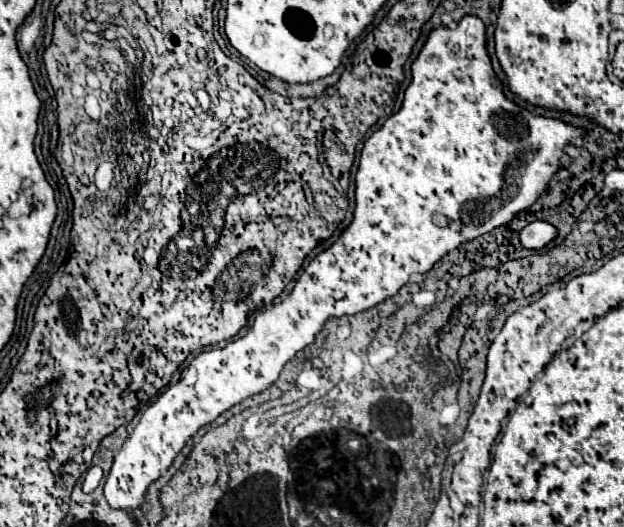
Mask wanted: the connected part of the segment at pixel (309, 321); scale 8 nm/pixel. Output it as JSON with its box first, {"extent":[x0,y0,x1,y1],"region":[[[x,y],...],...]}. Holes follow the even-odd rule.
{"extent":[104,17,584,511],"region":[[[464,17],[464,19],[458,23],[456,29],[444,27],[444,29],[432,31],[430,37],[428,37],[428,41],[426,41],[426,45],[424,45],[424,49],[422,49],[422,53],[420,53],[418,59],[412,63],[412,83],[410,83],[410,87],[406,89],[406,97],[404,97],[402,109],[400,109],[398,113],[394,113],[392,117],[388,117],[386,123],[384,123],[370,139],[366,139],[366,143],[364,143],[362,157],[360,157],[360,167],[358,167],[358,173],[356,173],[356,209],[354,209],[354,221],[352,221],[352,223],[348,225],[348,229],[340,235],[340,241],[336,241],[328,251],[322,251],[320,255],[316,255],[316,257],[310,261],[310,265],[308,265],[308,267],[302,271],[302,275],[298,277],[298,281],[296,281],[292,293],[290,293],[288,297],[284,297],[282,303],[270,307],[270,311],[266,309],[264,313],[260,313],[260,315],[256,317],[254,325],[250,327],[250,331],[248,331],[244,337],[240,337],[240,339],[228,343],[226,347],[218,347],[218,349],[212,349],[212,351],[204,351],[204,353],[200,353],[198,357],[194,357],[194,361],[182,371],[182,379],[180,379],[174,387],[168,387],[168,389],[166,389],[146,411],[144,411],[144,415],[140,417],[140,421],[138,421],[138,425],[134,427],[132,435],[126,439],[126,443],[124,443],[124,445],[120,447],[120,451],[116,453],[114,463],[112,463],[112,469],[110,469],[108,477],[106,477],[106,483],[104,483],[104,497],[106,497],[108,505],[110,505],[110,507],[116,507],[116,509],[126,509],[126,507],[130,507],[130,509],[136,511],[136,509],[142,505],[142,497],[144,497],[144,491],[148,489],[148,485],[160,477],[160,471],[166,471],[166,469],[170,467],[172,459],[174,459],[174,457],[178,455],[178,451],[186,445],[186,441],[188,441],[204,423],[214,421],[222,411],[234,407],[234,405],[240,403],[240,401],[244,401],[248,395],[262,393],[266,387],[270,387],[270,385],[278,379],[278,375],[280,375],[284,363],[288,363],[300,349],[304,349],[306,345],[314,343],[314,337],[316,337],[316,333],[324,327],[326,319],[330,319],[330,317],[342,317],[342,315],[354,315],[354,313],[360,313],[360,311],[364,311],[364,309],[370,309],[370,307],[378,305],[380,301],[384,301],[384,299],[396,295],[396,293],[400,291],[400,287],[408,283],[408,277],[410,277],[412,273],[426,273],[426,271],[430,271],[432,265],[434,265],[438,259],[442,259],[442,257],[444,257],[446,253],[450,253],[452,249],[460,247],[464,241],[470,241],[470,239],[476,239],[476,237],[480,237],[480,235],[484,235],[484,233],[490,233],[492,229],[496,229],[496,227],[506,225],[508,221],[512,221],[516,213],[520,213],[520,211],[524,211],[524,209],[530,209],[530,205],[532,205],[542,193],[546,193],[546,187],[548,187],[550,177],[558,171],[558,161],[560,161],[560,157],[564,155],[564,153],[562,153],[562,147],[566,147],[570,139],[582,137],[582,135],[584,135],[582,129],[576,129],[576,127],[566,125],[566,123],[562,123],[562,121],[558,121],[558,119],[552,119],[552,117],[534,115],[534,113],[530,113],[528,109],[522,109],[522,107],[518,107],[516,103],[512,103],[512,101],[506,99],[506,95],[502,93],[502,85],[500,85],[500,81],[496,79],[496,75],[494,75],[490,57],[488,57],[488,53],[486,53],[484,23],[482,23],[480,19],[476,19],[476,17]],[[434,213],[446,215],[446,225],[438,225],[438,227],[436,227],[436,225],[432,223],[432,215],[434,215]]]}

